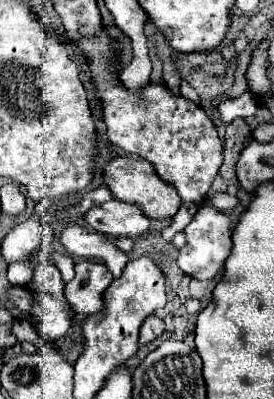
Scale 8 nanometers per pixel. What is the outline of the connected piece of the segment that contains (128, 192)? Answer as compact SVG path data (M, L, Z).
M110 157L104 165L102 179L104 179L104 185L112 191L112 195L118 201L128 201L128 203L140 207L142 213L148 217L154 217L154 219L172 217L172 215L176 215L176 211L180 207L178 193L174 193L174 189L170 189L170 185L166 185L154 173L154 167L148 161L144 161L142 157L136 157L136 159L132 159L132 157Z

